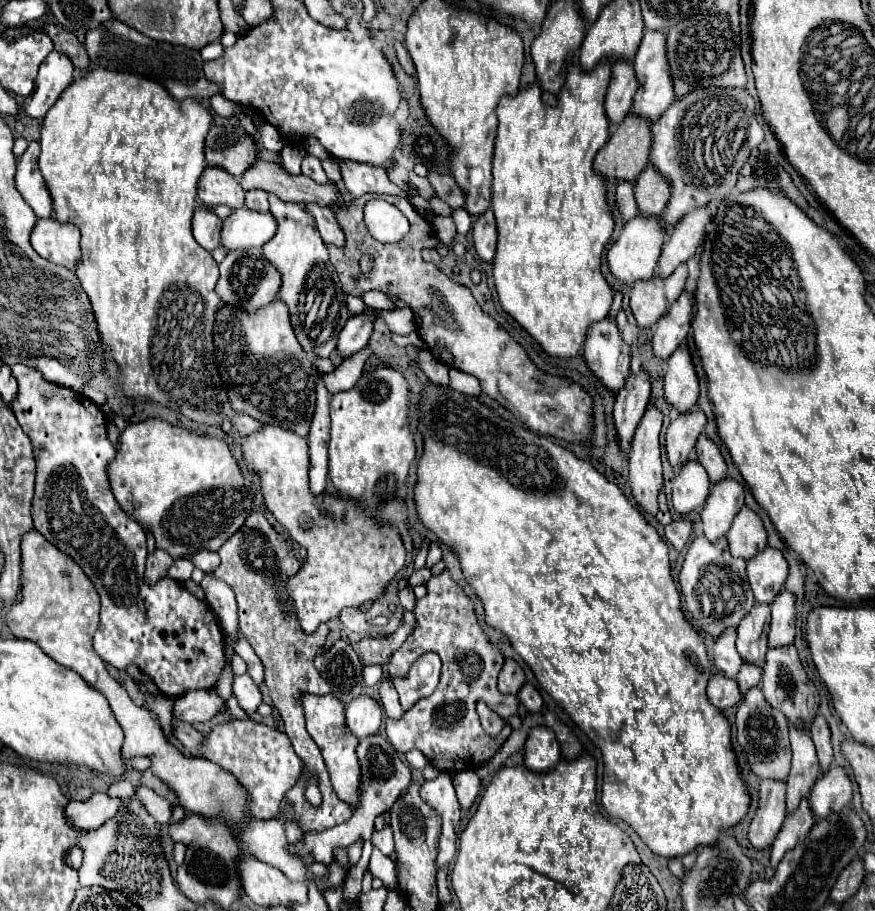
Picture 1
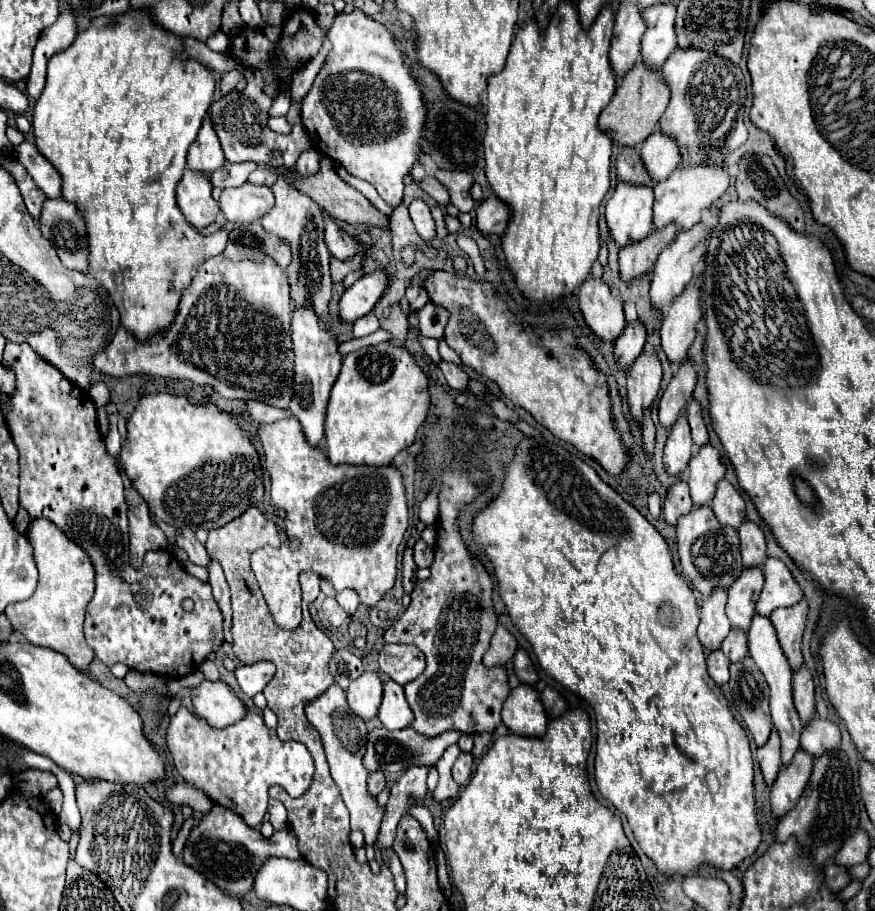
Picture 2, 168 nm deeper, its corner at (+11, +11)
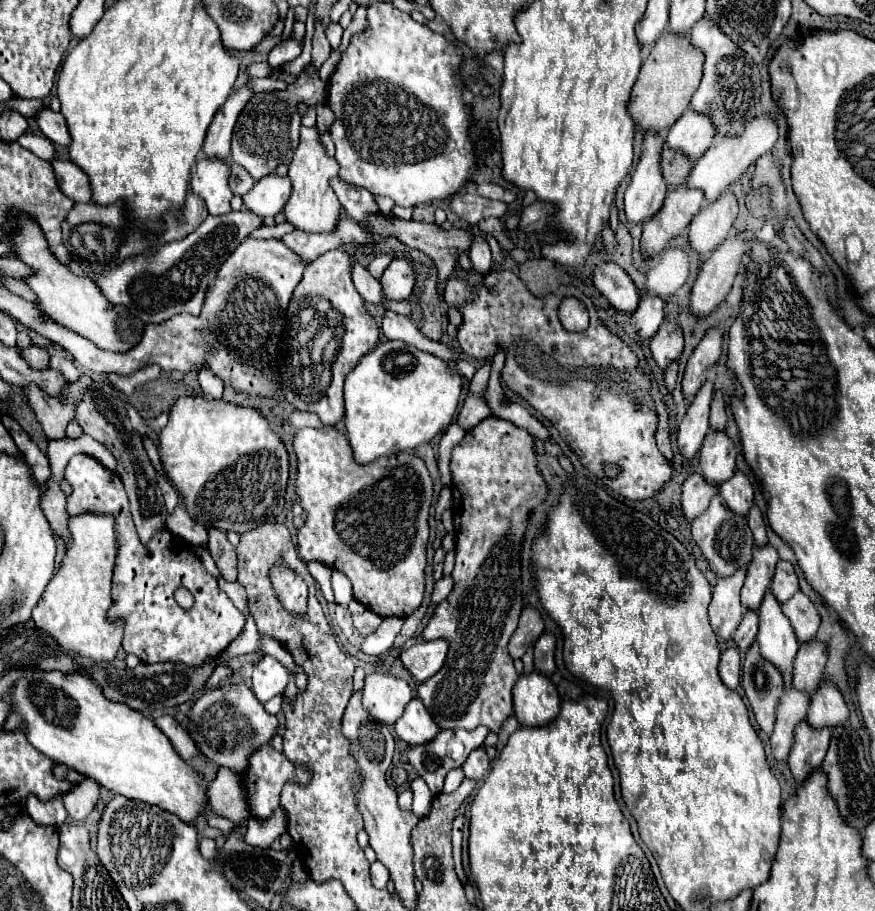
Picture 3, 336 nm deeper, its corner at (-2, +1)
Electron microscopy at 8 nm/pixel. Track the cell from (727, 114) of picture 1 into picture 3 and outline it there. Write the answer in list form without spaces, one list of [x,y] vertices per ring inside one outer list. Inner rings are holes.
[[[706,17],[692,27],[690,41],[704,53],[704,75],[692,97],[690,109],[700,113],[706,111],[712,117],[716,137],[720,137],[720,133],[740,133],[740,129],[744,129],[744,121],[752,121],[752,117],[756,117],[760,105],[760,73],[756,63],[752,63],[752,59]]]

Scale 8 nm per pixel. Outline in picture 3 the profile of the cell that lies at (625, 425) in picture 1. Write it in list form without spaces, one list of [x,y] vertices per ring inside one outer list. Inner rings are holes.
[[[658,297],[640,299],[640,305],[634,313],[636,333],[638,333],[640,341],[652,341],[652,337],[656,335],[656,331],[662,325],[662,321],[664,321],[664,301]]]

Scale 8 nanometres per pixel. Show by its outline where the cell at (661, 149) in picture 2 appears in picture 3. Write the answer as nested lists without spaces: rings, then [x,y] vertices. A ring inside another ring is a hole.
[[[686,109],[686,113],[670,127],[666,147],[684,153],[692,161],[698,161],[698,157],[710,147],[714,133],[716,131],[708,115]]]

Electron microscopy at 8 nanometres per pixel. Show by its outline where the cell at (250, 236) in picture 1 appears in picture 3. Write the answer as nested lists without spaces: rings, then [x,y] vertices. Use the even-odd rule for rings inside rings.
[[[270,173],[264,179],[256,181],[252,191],[242,197],[244,207],[256,213],[258,217],[274,217],[286,205],[290,191],[292,191],[292,185],[288,177],[278,177]]]

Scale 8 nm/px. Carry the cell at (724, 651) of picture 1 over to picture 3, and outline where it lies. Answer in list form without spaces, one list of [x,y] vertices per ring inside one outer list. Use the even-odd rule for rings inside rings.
[[[736,571],[732,577],[718,579],[718,583],[714,587],[710,609],[708,609],[710,625],[716,633],[716,637],[722,641],[732,639],[732,635],[736,633],[736,629],[744,617],[744,609],[740,605],[740,589],[744,583],[744,575],[746,575],[746,571]]]

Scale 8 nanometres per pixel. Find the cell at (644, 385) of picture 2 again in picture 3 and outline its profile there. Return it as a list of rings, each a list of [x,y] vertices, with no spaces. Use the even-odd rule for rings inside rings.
[[[664,321],[650,341],[650,351],[656,361],[656,365],[662,371],[668,371],[668,367],[680,359],[682,355],[682,331],[674,321]]]

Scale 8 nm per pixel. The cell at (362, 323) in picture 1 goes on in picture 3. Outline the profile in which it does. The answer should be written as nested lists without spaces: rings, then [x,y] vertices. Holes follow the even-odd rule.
[[[394,259],[380,277],[384,287],[384,307],[388,301],[404,301],[414,287],[414,273],[406,259]]]

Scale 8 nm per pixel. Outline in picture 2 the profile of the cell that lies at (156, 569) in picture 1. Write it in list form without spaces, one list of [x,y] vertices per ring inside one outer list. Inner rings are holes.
[[[125,489],[125,501],[129,507],[129,561],[135,569],[143,565],[143,557],[149,549],[165,549],[165,533],[151,521],[149,507],[143,497],[133,489]]]

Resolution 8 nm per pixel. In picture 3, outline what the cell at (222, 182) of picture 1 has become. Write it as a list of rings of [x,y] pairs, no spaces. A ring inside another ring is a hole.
[[[244,85],[240,91],[232,93],[224,107],[216,113],[204,141],[204,155],[208,159],[228,159],[230,157],[230,137],[234,123],[246,105],[246,101],[252,97],[252,91],[248,85]]]

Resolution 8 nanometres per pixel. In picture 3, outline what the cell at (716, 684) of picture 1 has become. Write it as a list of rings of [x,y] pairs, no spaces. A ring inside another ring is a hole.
[[[726,649],[720,657],[718,667],[720,679],[728,689],[736,689],[740,683],[740,651],[738,649]]]

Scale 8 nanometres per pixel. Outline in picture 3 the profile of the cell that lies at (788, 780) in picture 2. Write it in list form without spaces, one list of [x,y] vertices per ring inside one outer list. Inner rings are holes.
[[[806,721],[796,727],[796,739],[788,759],[796,785],[802,785],[806,777],[810,777],[812,771],[816,771],[822,765],[828,751],[828,743],[830,743],[828,729],[814,731]]]

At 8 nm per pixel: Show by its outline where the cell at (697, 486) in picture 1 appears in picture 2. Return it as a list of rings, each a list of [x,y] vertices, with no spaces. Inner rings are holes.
[[[681,413],[679,419],[673,423],[669,435],[667,435],[667,443],[665,443],[665,451],[663,451],[663,463],[669,475],[679,475],[691,455],[693,455],[693,441],[691,441],[691,433],[689,433],[689,423],[687,423],[687,415]]]

